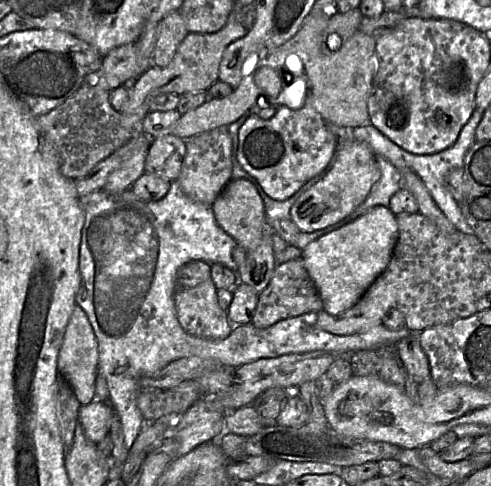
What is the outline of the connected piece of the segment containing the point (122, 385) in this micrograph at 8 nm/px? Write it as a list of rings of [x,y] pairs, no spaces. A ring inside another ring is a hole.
[[[177,179],[171,183],[171,187],[167,193],[167,195],[158,201],[142,201],[138,197],[136,197],[132,190],[129,189],[126,192],[122,193],[121,195],[111,195],[107,193],[104,189],[96,190],[90,194],[80,197],[80,202],[85,214],[85,220],[82,228],[82,238],[81,238],[81,245],[80,245],[80,256],[79,256],[79,271],[81,277],[81,285],[76,295],[75,303],[79,306],[86,314],[88,321],[92,327],[93,333],[96,337],[97,341],[97,350],[98,350],[98,365],[97,369],[103,373],[103,376],[106,380],[106,384],[108,387],[109,392],[109,405],[113,408],[115,414],[119,417],[121,422],[121,428],[124,438],[124,444],[127,450],[131,450],[134,442],[138,438],[141,430],[144,427],[145,421],[142,418],[140,411],[137,407],[137,397],[138,394],[141,392],[140,380],[144,375],[153,375],[153,372],[162,367],[168,361],[170,361],[166,366],[170,365],[172,362],[179,360],[179,359],[188,359],[188,358],[202,358],[202,359],[216,359],[218,360],[223,366],[227,368],[237,369],[238,367],[256,361],[262,358],[275,358],[280,357],[283,355],[288,355],[292,353],[305,353],[311,351],[330,351],[334,353],[342,353],[342,354],[353,354],[358,351],[366,351],[366,350],[375,350],[377,348],[395,348],[395,345],[402,340],[403,338],[409,336],[411,332],[408,330],[407,327],[404,327],[399,330],[390,330],[384,326],[384,324],[380,324],[376,327],[373,327],[369,331],[365,333],[357,333],[351,335],[338,335],[331,333],[327,330],[324,330],[319,326],[319,315],[317,312],[309,312],[303,315],[299,315],[292,318],[287,318],[280,320],[274,323],[271,326],[258,328],[252,325],[251,323],[246,325],[233,325],[233,329],[231,333],[223,338],[223,339],[205,339],[201,337],[197,337],[191,334],[188,334],[180,325],[179,321],[176,317],[176,310],[175,310],[175,302],[174,302],[174,294],[177,291],[177,283],[176,283],[176,275],[178,270],[184,266],[185,264],[191,261],[204,261],[211,265],[219,263],[227,268],[231,269],[232,271],[237,270],[238,266],[233,258],[233,249],[237,245],[237,242],[227,234],[217,223],[212,206],[208,206],[199,202],[196,202],[190,199],[185,193],[182,191]]]

